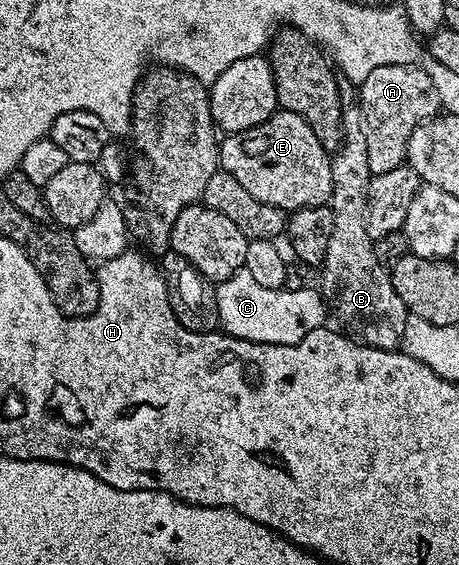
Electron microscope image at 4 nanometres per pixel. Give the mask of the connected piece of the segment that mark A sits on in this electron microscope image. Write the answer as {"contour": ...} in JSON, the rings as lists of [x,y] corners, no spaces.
{"contour":[[[414,64],[377,66],[363,84],[358,85],[359,105],[363,111],[363,125],[369,170],[372,176],[389,174],[389,170],[404,167],[407,147],[413,130],[423,121],[432,119],[440,111],[439,95],[426,67]]]}

